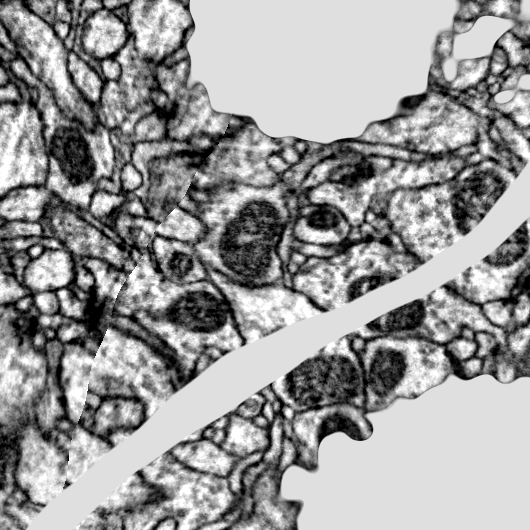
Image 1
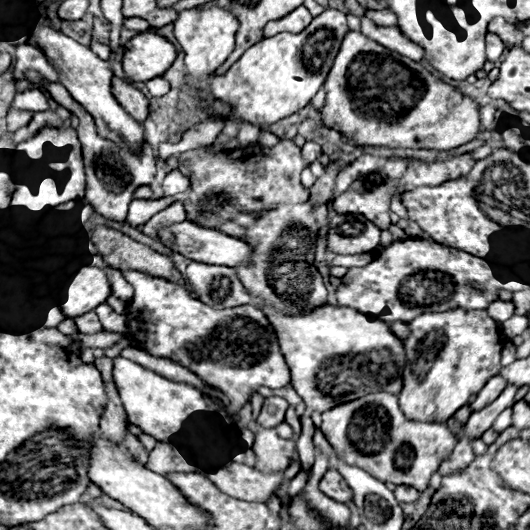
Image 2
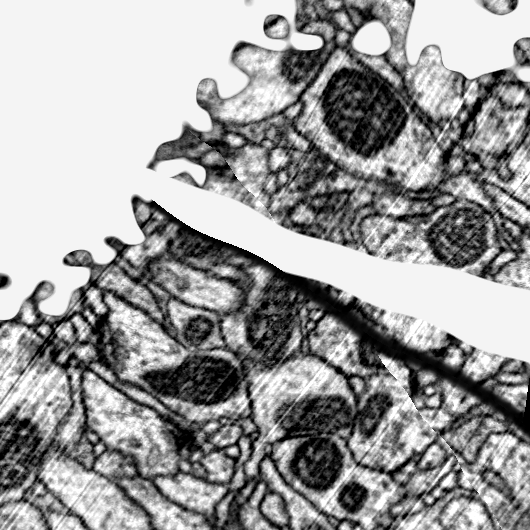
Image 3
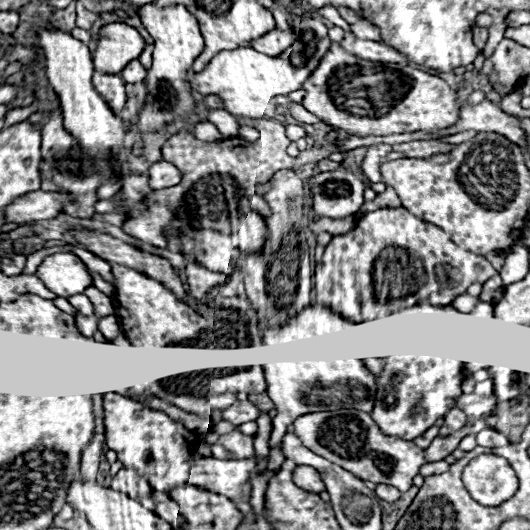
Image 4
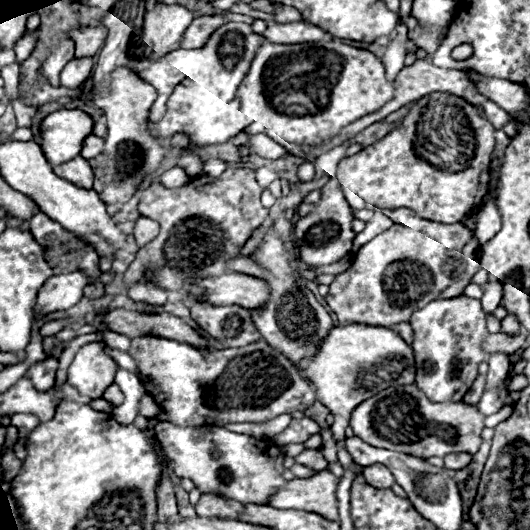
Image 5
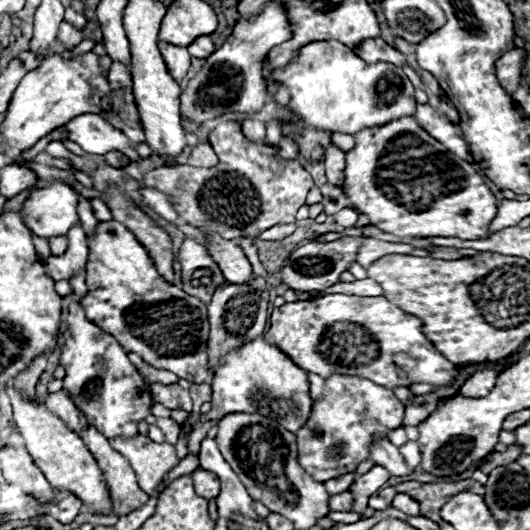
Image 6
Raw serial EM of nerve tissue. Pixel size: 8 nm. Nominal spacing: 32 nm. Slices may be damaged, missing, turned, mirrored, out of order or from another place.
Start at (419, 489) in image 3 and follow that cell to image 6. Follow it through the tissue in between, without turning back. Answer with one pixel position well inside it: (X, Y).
(342, 503)

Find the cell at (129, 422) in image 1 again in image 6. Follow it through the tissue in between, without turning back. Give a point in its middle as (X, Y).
(59, 404)

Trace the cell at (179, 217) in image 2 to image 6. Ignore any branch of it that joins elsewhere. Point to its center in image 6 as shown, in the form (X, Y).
(156, 200)

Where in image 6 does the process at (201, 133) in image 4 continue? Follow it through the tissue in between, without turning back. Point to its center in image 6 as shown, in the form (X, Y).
(252, 131)

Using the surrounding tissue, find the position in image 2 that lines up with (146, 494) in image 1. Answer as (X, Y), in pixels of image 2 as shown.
(187, 517)

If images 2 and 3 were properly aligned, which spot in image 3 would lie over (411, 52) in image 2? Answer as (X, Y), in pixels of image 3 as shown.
(391, 78)

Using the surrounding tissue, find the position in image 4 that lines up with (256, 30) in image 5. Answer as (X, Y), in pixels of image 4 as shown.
(334, 37)

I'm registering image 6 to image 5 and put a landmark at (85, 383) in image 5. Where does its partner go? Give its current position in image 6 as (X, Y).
(40, 215)

